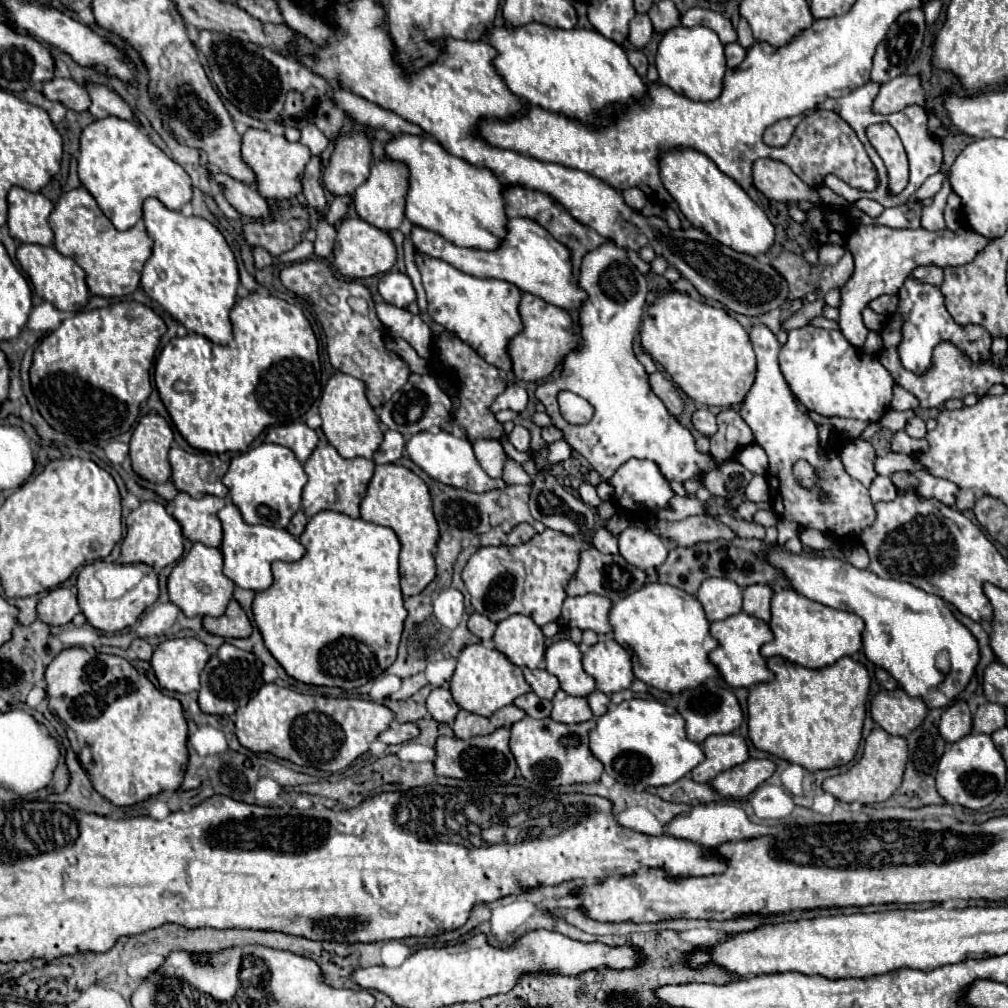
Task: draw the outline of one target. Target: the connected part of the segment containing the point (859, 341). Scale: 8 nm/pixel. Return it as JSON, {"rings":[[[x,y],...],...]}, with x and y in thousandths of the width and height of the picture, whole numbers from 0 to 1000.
{"rings":[[[849,225],[841,237],[839,247],[847,253],[847,271],[833,287],[833,314],[831,322],[835,332],[847,342],[855,344],[861,332],[861,326],[855,318],[855,309],[861,301],[873,293],[889,293],[899,279],[899,275],[915,263],[929,265],[946,265],[962,261],[976,245],[980,243],[978,235],[970,235],[970,231],[962,227],[950,229],[931,229],[919,231],[919,227],[883,227],[883,225]]]}

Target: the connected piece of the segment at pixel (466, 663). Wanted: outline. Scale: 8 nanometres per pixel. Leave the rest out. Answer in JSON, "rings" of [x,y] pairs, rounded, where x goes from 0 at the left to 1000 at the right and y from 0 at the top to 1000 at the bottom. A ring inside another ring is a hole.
{"rings":[[[478,638],[464,640],[456,646],[452,656],[454,658],[446,676],[446,688],[450,695],[466,707],[486,711],[490,705],[506,699],[512,691],[526,686],[526,680],[522,678],[518,664],[508,660],[498,648],[494,648],[488,642],[480,642]]]}

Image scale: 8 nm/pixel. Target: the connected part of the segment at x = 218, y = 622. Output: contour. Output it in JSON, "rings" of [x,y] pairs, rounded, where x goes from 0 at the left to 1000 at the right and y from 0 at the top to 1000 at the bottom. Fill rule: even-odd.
{"rings":[[[230,594],[226,598],[226,604],[220,612],[202,612],[200,620],[210,630],[230,632],[230,634],[246,632],[250,628],[250,620],[248,620],[244,608],[240,606],[240,602],[236,600],[234,594]]]}

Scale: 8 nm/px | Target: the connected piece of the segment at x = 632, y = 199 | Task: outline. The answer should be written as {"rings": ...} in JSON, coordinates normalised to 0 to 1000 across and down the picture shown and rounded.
{"rings":[[[621,188],[617,191],[617,195],[619,195],[619,201],[623,205],[631,207],[631,209],[635,209],[639,205],[639,201],[641,201],[641,193],[639,191],[633,191],[633,188]]]}

